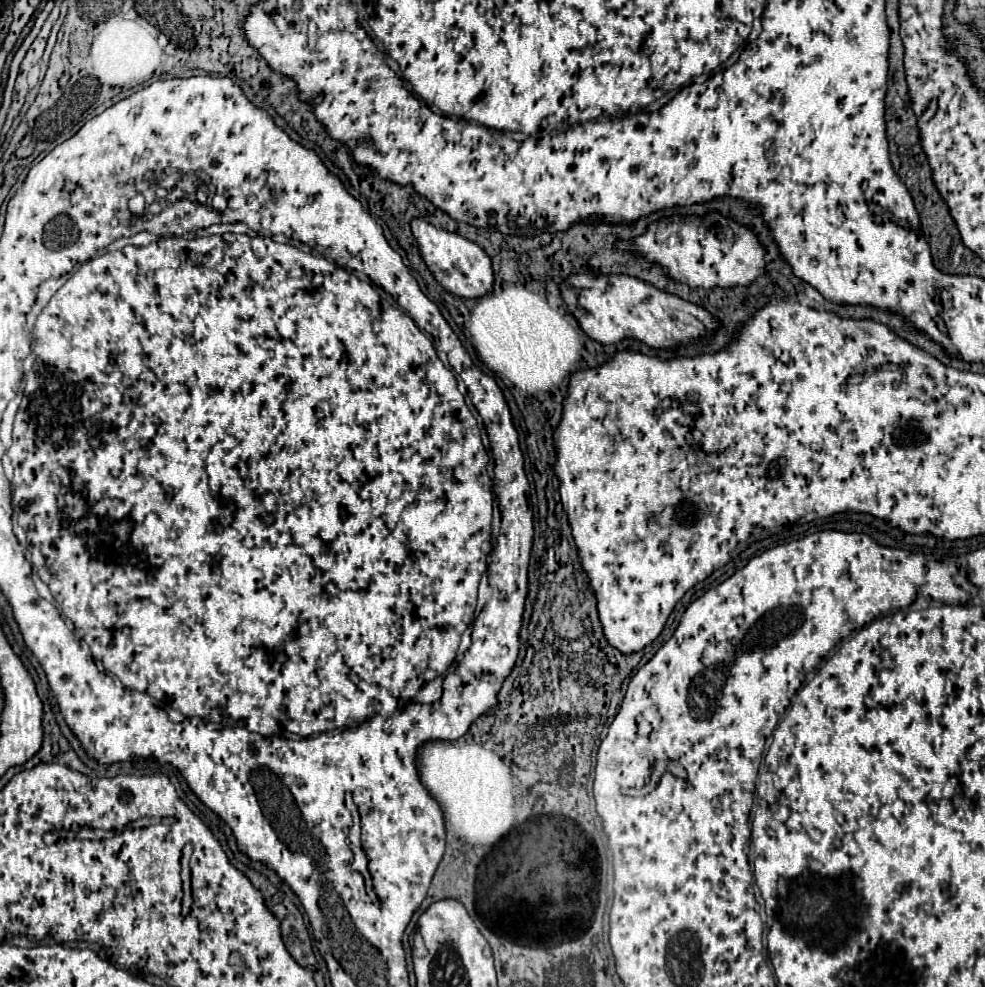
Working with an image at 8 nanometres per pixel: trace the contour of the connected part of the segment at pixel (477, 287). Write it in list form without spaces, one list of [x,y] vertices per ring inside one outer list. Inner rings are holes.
[[[413,219],[411,231],[413,231],[413,237],[419,245],[419,253],[421,253],[423,261],[427,263],[429,271],[433,273],[437,283],[443,285],[447,291],[451,291],[457,297],[473,299],[473,297],[483,297],[493,289],[491,259],[479,245],[475,245],[473,241],[469,241],[457,233],[437,229],[423,219]]]

